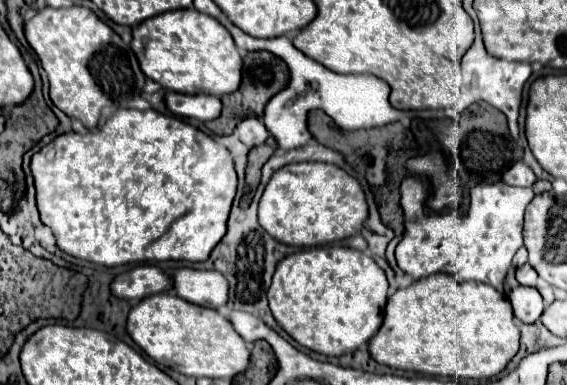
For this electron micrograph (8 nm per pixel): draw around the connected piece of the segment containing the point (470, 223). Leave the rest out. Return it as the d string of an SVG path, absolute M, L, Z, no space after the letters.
M408 176L404 178L402 186L402 208L404 208L404 236L396 246L396 262L398 266L410 274L414 280L426 278L430 274L436 272L448 272L456 276L456 280L466 282L466 280L476 280L476 282L484 282L494 286L498 292L508 292L512 288L518 286L518 280L514 276L514 268L512 268L512 256L516 254L516 250L522 246L522 224L524 224L524 210L530 204L530 200L534 198L532 188L516 188L516 186L508 186L504 182L496 182L496 184L476 184L472 188L472 206L470 210L458 218L456 212L432 212L426 206L428 200L428 188L424 184L424 180L416 178L416 176Z

